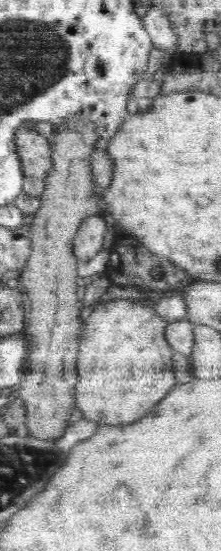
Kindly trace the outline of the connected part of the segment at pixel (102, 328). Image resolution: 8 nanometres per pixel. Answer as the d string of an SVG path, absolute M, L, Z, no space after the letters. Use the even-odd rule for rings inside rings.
M143 300L100 301L90 313L84 325L78 359L78 379L75 386L75 405L82 411L82 420L94 421L98 425L124 425L142 419L152 407L174 387L176 379L172 373L171 347L163 337L165 320L150 310L151 302Z

